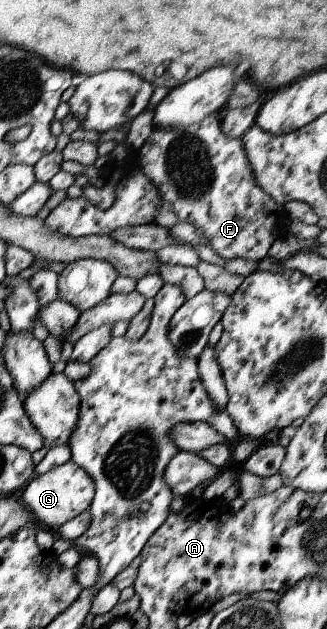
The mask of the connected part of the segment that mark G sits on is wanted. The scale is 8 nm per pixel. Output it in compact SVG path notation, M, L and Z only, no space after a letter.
M70 460L29 481L24 489L22 503L32 513L34 524L55 533L64 523L88 510L94 497L96 481L89 472Z

